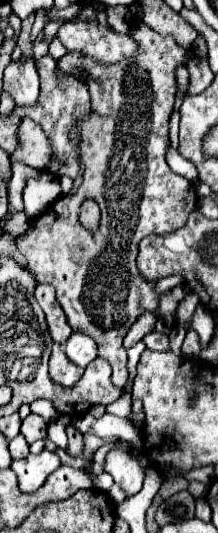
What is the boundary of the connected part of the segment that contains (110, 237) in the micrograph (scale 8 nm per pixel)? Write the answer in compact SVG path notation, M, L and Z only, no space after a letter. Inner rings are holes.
M134 20L134 24L128 28L128 36L138 44L138 52L118 64L104 64L80 52L70 54L70 58L64 56L60 60L60 68L64 72L76 72L76 66L86 68L104 92L102 96L92 96L96 102L92 102L92 112L82 126L80 150L84 152L82 158L86 164L84 182L74 196L62 196L54 202L54 206L48 208L48 212L32 220L28 234L18 238L18 248L28 258L28 270L36 276L38 282L48 282L56 288L56 298L64 308L72 330L88 334L96 340L98 356L110 362L112 382L120 388L124 388L128 380L126 350L122 346L122 340L140 314L158 312L158 302L162 298L162 292L156 292L156 286L152 286L152 282L140 274L138 266L132 266L130 270L130 258L136 258L138 244L144 236L176 232L186 224L190 212L198 208L198 200L190 200L194 198L194 184L190 184L184 176L174 174L164 160L168 146L168 122L172 114L174 94L178 90L176 68L186 66L194 54L192 50L178 46L172 36L162 36L150 30L142 20ZM90 198L100 206L100 224L94 232L86 230L78 220L82 202Z

